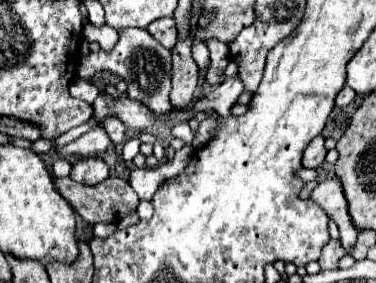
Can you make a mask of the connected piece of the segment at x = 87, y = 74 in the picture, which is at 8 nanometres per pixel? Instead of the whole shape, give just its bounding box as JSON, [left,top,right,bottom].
[77,28,173,116]

